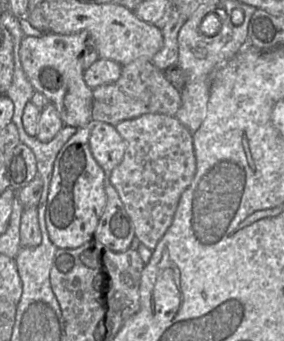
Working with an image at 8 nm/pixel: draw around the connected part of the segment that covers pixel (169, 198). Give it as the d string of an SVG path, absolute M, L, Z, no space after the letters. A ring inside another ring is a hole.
M149 113L127 119L115 127L125 141L126 150L122 162L111 171L110 181L133 222L135 236L153 251L170 227L179 199L195 175L193 134L175 116L161 113Z

